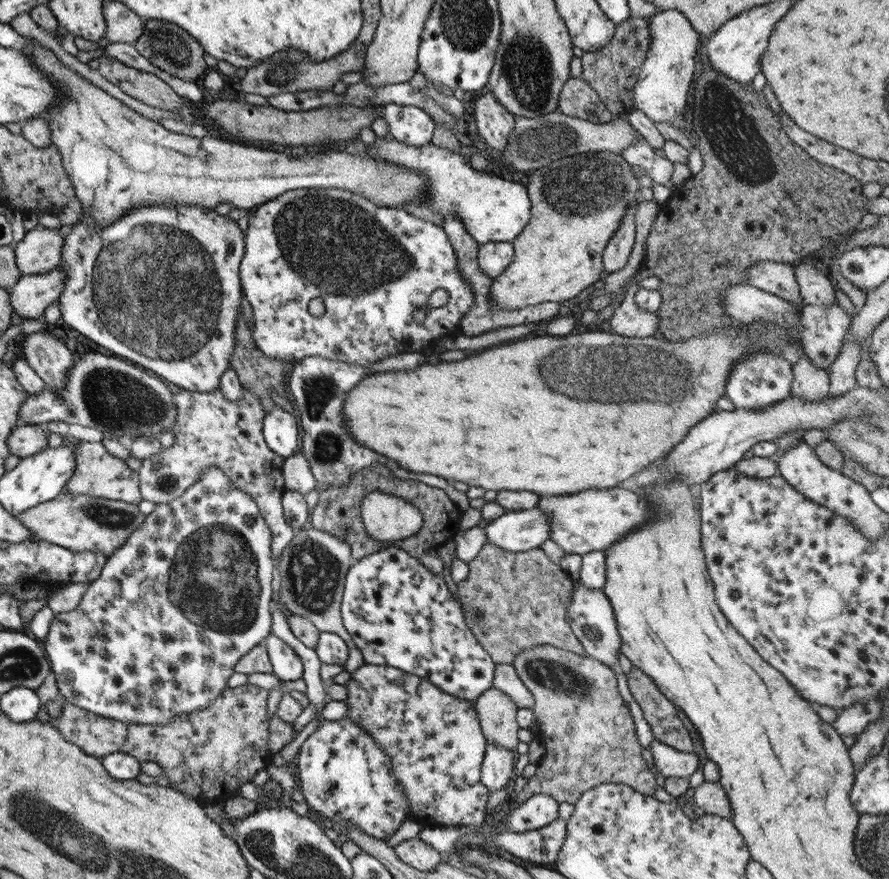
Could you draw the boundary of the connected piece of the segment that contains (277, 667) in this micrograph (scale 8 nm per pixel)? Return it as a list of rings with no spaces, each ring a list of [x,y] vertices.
[[[271,632],[262,643],[267,648],[272,673],[281,681],[300,680],[303,677],[302,659],[287,642]]]

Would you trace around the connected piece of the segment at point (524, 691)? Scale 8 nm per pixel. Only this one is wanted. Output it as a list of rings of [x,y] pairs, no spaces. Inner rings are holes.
[[[497,664],[493,687],[505,692],[518,708],[533,708],[535,698],[528,687],[520,680],[512,664]]]

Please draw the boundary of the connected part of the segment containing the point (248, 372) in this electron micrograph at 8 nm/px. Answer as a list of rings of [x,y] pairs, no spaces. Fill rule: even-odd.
[[[239,313],[237,320],[237,329],[235,332],[235,349],[231,356],[231,367],[235,370],[240,384],[243,388],[252,391],[265,405],[266,413],[276,405],[268,392],[276,392],[276,394],[288,396],[286,390],[286,374],[291,365],[283,360],[276,360],[266,356],[253,342],[251,326],[243,318],[243,314]]]

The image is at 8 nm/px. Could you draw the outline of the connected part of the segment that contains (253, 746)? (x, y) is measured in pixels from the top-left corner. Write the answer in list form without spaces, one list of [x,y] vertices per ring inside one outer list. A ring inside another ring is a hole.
[[[248,682],[234,688],[227,686],[219,698],[204,710],[175,715],[168,724],[140,724],[120,722],[88,712],[59,694],[53,700],[60,700],[63,712],[60,719],[52,719],[52,722],[64,740],[80,747],[90,756],[101,758],[118,752],[132,755],[140,762],[157,762],[176,790],[200,802],[224,804],[237,794],[240,787],[252,782],[252,777],[260,770],[271,767],[273,754],[268,747],[269,720],[266,714],[268,695],[269,690]]]

